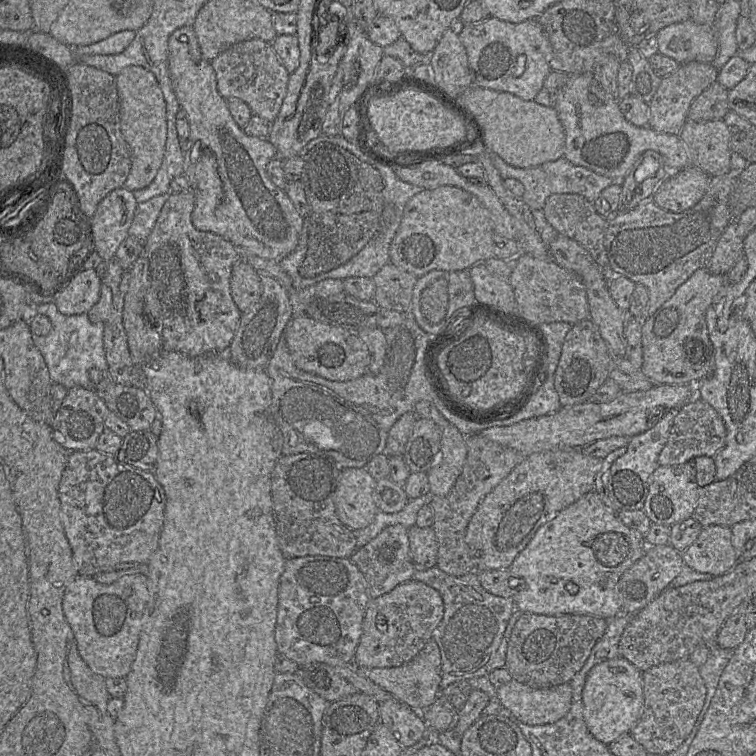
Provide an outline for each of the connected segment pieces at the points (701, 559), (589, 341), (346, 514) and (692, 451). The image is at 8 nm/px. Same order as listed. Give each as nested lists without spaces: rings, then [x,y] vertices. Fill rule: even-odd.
[[[703,527],[694,543],[683,552],[683,560],[695,571],[713,577],[729,572],[739,562],[739,553],[732,545],[731,528]]]
[[[589,319],[572,326],[566,335],[554,374],[554,385],[562,407],[591,400],[593,394],[609,377],[613,354],[601,337],[598,327]]]
[[[365,467],[342,469],[335,492],[336,514],[351,530],[365,528],[378,512],[376,482]]]
[[[699,397],[684,404],[675,411],[675,418],[667,443],[659,454],[659,466],[673,466],[693,461],[699,456],[714,457],[724,446],[726,429],[718,412]]]

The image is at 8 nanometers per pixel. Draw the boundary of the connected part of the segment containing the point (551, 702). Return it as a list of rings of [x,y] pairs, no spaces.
[[[518,681],[497,688],[496,699],[518,721],[530,725],[555,723],[572,704],[572,687],[564,683],[550,688],[532,688]]]

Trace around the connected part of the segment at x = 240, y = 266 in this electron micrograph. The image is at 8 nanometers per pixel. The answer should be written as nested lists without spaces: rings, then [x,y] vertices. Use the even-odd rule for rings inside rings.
[[[239,259],[233,265],[230,290],[232,299],[241,313],[252,307],[260,298],[260,276],[245,260]]]

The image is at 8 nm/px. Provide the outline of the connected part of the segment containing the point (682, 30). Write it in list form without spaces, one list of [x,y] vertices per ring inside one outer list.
[[[688,19],[661,29],[655,36],[658,53],[680,65],[689,62],[712,64],[717,54],[714,25],[702,25]]]

